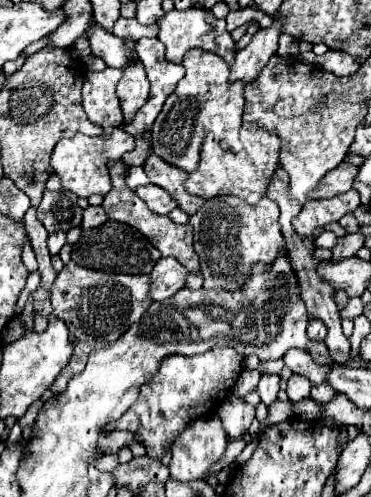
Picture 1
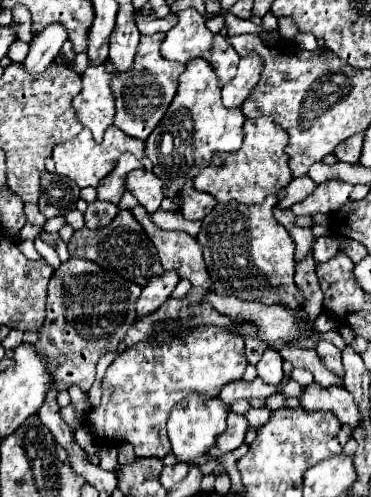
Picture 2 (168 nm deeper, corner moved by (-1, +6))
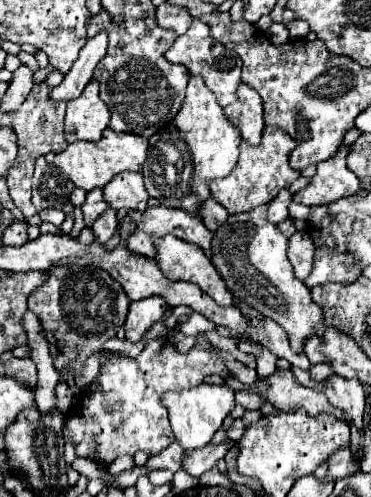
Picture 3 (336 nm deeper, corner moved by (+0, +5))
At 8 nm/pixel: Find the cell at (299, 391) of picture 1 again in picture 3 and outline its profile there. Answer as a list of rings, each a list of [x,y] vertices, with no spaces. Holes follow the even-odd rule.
[[[327,362],[311,365],[309,369],[309,376],[311,376],[311,380],[314,380],[315,382],[321,382],[327,376],[334,373],[333,368],[331,368],[331,365],[327,364]]]

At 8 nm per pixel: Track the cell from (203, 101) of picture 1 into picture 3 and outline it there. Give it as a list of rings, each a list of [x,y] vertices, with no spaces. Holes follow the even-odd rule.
[[[191,74],[181,110],[163,130],[149,138],[147,166],[143,166],[147,192],[167,208],[195,212],[209,196],[207,182],[223,178],[235,168],[239,144],[241,132],[231,122],[227,122],[227,116],[217,104],[215,94],[207,90],[201,76]]]

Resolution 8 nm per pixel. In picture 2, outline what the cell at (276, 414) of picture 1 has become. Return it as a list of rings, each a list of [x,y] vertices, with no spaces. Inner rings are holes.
[[[250,407],[250,409],[244,413],[244,417],[248,417],[248,425],[250,425],[252,429],[256,429],[256,427],[264,425],[264,423],[270,419],[270,409],[266,409],[266,407],[252,409],[252,407]]]

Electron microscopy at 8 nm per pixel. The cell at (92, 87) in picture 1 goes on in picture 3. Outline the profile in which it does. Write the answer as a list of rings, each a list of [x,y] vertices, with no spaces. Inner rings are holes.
[[[91,80],[79,98],[67,102],[67,116],[65,116],[67,140],[99,142],[103,130],[109,126],[109,118],[111,112],[99,98],[99,82]]]

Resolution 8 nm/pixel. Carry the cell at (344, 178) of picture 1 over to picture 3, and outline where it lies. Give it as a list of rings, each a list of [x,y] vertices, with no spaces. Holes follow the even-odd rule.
[[[283,188],[277,194],[277,198],[271,200],[271,204],[269,204],[269,214],[267,214],[269,220],[279,224],[281,220],[289,218],[289,204],[291,204],[291,200],[293,200],[293,194],[289,192],[289,188]]]

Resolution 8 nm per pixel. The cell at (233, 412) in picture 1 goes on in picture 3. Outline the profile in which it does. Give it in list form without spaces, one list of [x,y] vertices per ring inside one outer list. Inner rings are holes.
[[[227,438],[217,446],[205,446],[203,450],[189,450],[183,456],[183,470],[189,472],[191,476],[199,478],[203,472],[211,470],[217,460],[221,460],[227,450],[233,446],[233,442]]]

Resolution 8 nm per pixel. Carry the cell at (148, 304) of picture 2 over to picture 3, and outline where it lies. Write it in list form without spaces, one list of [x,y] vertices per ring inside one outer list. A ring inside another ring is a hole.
[[[149,296],[147,300],[131,302],[127,322],[125,322],[125,336],[129,342],[139,342],[141,336],[163,318],[167,310],[167,302],[161,296]]]

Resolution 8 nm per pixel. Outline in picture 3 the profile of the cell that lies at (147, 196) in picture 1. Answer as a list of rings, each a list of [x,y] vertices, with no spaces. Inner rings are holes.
[[[123,172],[111,180],[111,184],[103,186],[103,194],[109,202],[109,208],[119,210],[145,210],[149,206],[149,192],[143,184],[143,174],[139,172]]]

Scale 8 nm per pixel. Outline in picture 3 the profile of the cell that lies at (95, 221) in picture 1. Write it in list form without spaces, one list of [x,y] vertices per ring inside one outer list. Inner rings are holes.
[[[113,208],[105,210],[105,212],[93,222],[91,230],[93,230],[97,242],[107,242],[107,240],[115,234],[115,230],[117,230],[117,212],[115,212]]]

